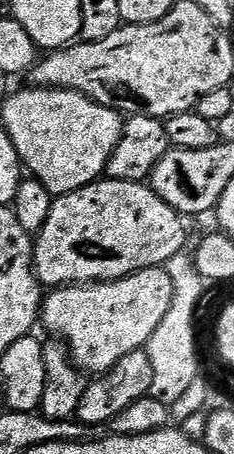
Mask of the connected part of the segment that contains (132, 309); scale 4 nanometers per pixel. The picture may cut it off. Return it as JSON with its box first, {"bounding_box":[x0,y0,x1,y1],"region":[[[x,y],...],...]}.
{"bounding_box":[41,269,173,376],"region":[[[166,269],[139,270],[116,282],[52,289],[43,300],[41,326],[65,343],[80,370],[98,376],[113,368],[121,356],[146,347],[172,300],[173,280],[169,280]]]}

